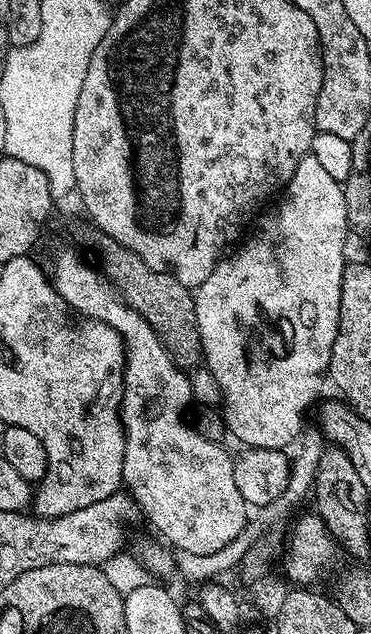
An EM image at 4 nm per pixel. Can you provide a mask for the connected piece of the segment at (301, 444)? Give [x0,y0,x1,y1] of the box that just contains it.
[176,428,324,583]

